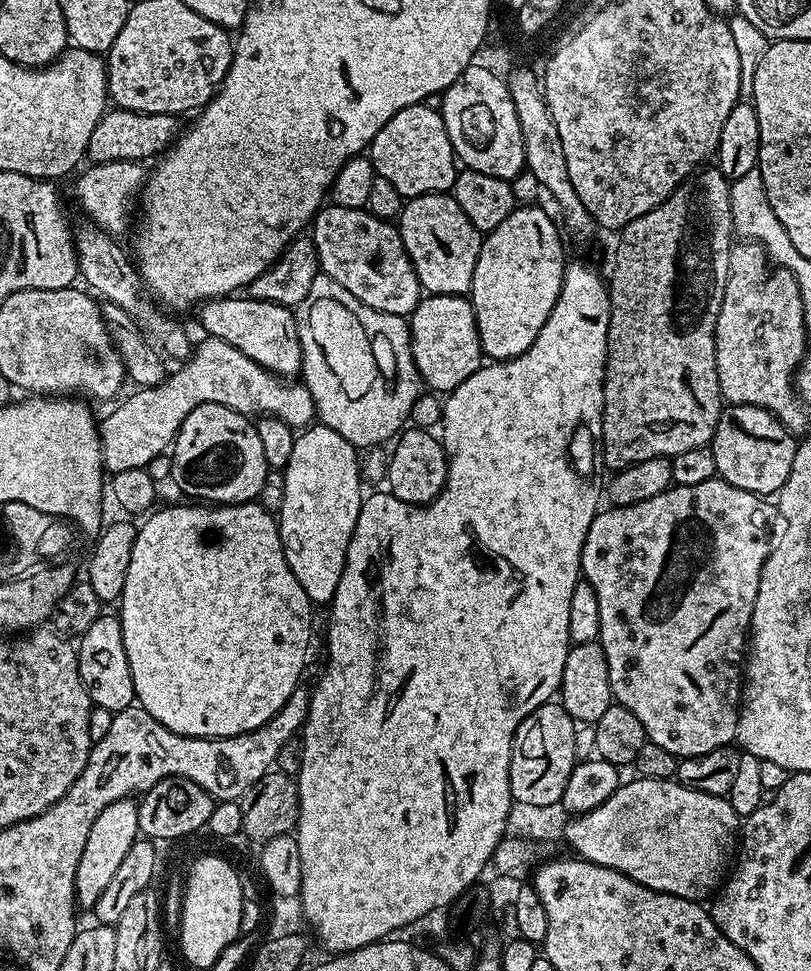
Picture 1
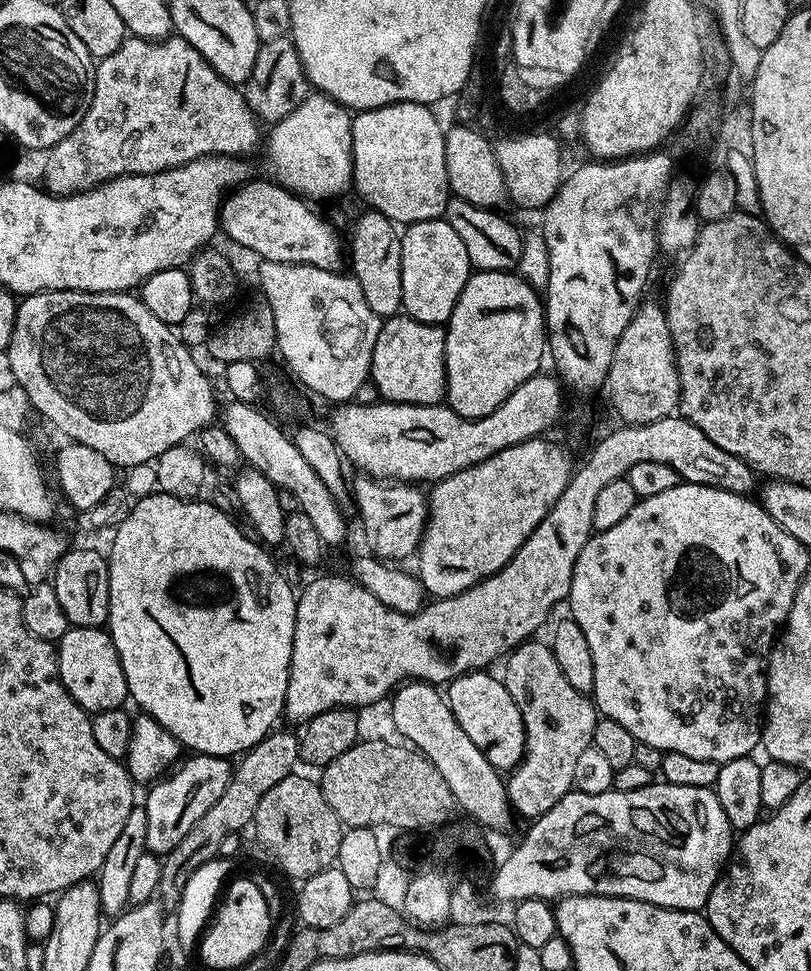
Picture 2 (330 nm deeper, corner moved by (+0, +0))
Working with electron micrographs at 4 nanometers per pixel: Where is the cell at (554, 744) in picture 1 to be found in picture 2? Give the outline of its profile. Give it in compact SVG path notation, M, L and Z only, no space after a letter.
M491 671L468 672L453 680L446 688L446 699L454 718L458 718L458 726L466 730L470 742L482 750L482 754L501 773L511 773L520 765L526 746L526 730L522 722L522 714L510 698L510 690L506 690L503 679L499 675L491 676Z

